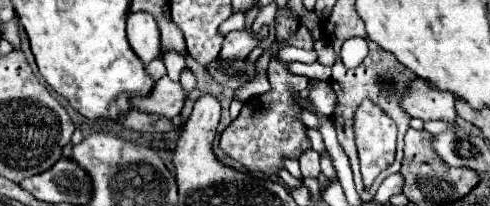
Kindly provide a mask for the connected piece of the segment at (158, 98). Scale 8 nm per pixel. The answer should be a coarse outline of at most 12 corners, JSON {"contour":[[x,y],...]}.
{"contour":[[168,76],[146,96],[132,100],[140,112],[174,118],[186,90]]}

